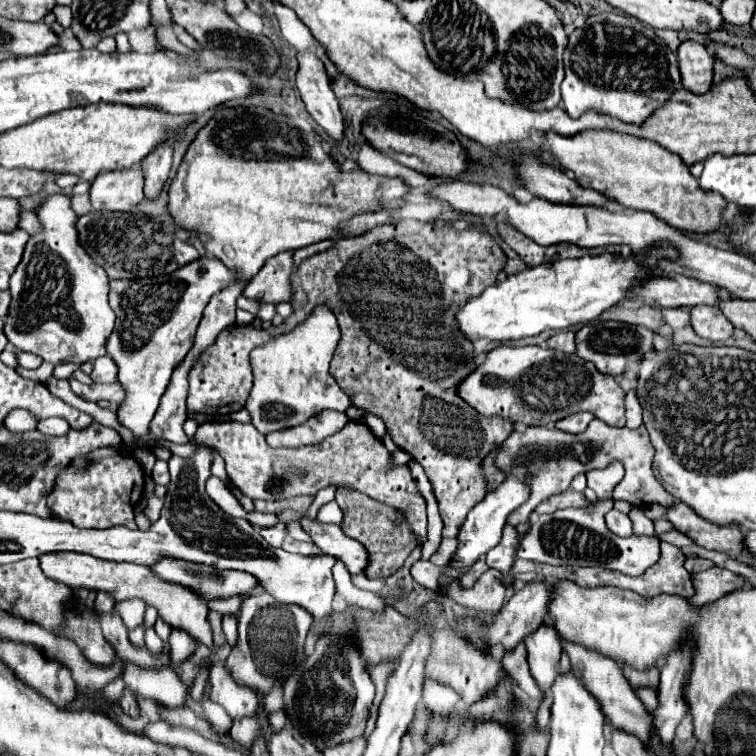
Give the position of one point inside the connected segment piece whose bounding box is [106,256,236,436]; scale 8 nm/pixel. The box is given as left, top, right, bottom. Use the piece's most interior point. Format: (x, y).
(156, 318)

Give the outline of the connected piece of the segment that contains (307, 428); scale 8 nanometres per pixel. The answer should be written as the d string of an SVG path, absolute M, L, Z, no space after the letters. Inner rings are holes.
M322 410L320 414L314 414L308 418L308 422L302 422L300 426L292 426L288 430L278 430L266 436L266 442L274 448L300 448L306 444L318 444L324 438L340 432L344 424L348 422L344 412L334 410Z

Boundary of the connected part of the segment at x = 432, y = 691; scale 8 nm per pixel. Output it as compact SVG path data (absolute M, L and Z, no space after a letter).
M430 678L424 680L424 690L422 690L422 704L428 706L430 710L436 710L436 712L452 712L454 706L458 702L458 694L440 684L440 682L434 682Z

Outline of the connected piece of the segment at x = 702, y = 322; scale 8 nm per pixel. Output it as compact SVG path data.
M694 306L692 308L692 328L698 336L712 342L726 340L732 336L732 322L716 306Z

